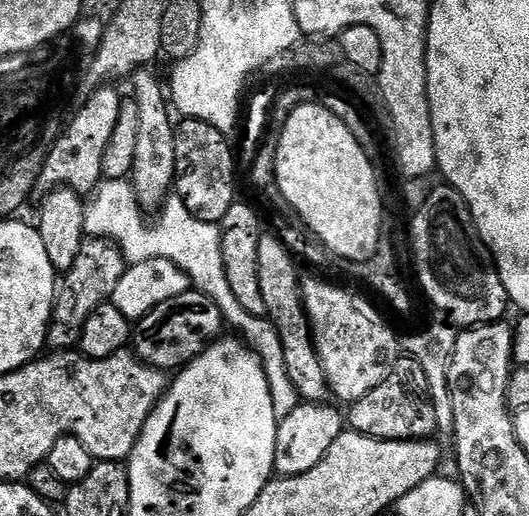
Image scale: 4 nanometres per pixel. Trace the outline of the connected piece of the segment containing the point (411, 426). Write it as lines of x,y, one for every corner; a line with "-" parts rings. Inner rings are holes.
409,358
395,359
388,378
384,378
376,390
368,390
364,398
349,405
349,427
360,434
381,440
424,440
433,437
440,417
429,395
430,387
424,366

